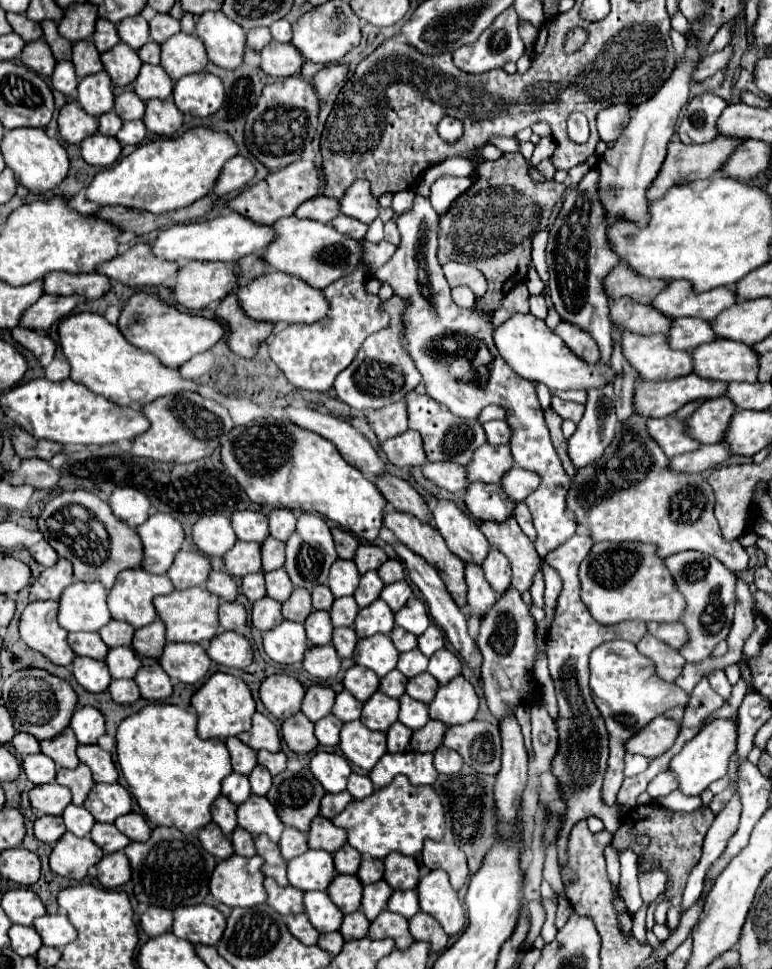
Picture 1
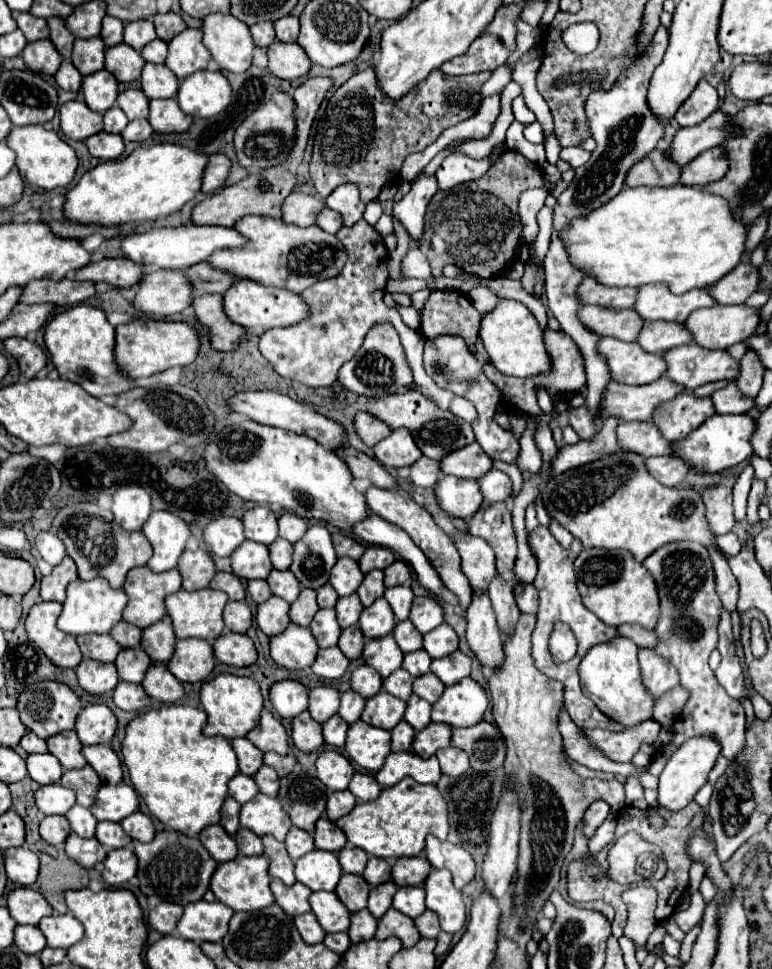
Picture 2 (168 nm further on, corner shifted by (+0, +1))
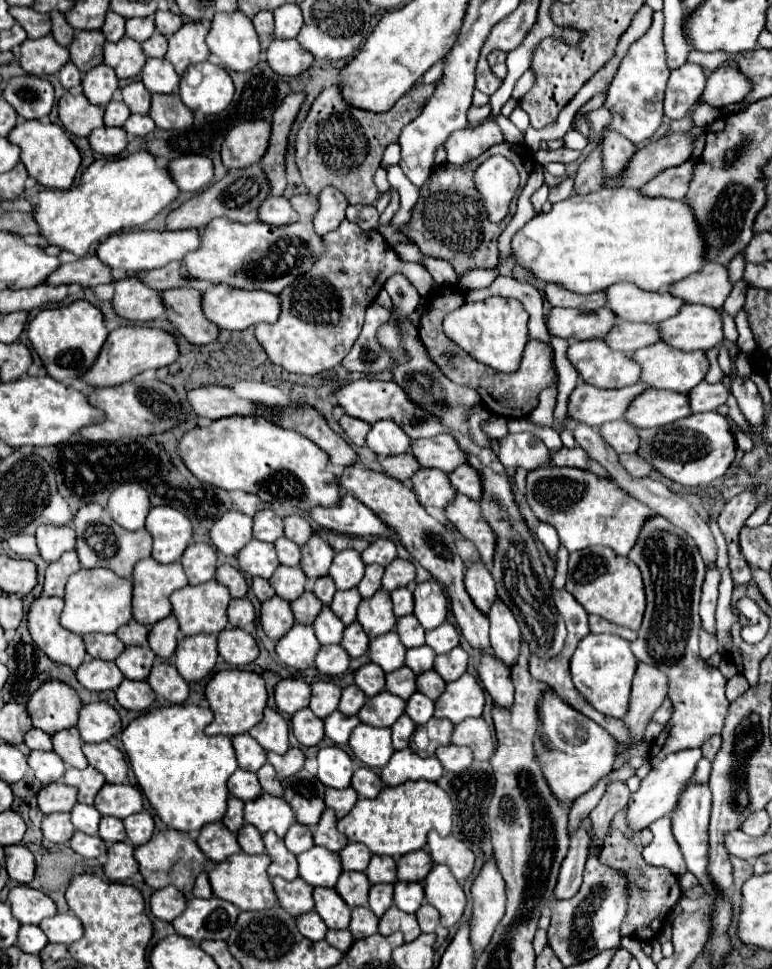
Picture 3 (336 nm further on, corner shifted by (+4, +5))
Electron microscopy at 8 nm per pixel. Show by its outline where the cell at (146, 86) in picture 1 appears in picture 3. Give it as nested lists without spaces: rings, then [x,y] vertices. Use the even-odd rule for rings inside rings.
[[[148,59],[140,77],[150,93],[172,93],[180,83],[180,75],[166,59]]]

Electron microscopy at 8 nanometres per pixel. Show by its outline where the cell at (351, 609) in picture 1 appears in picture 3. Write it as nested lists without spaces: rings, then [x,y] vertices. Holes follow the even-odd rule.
[[[348,589],[348,591],[336,591],[330,609],[344,621],[344,625],[350,625],[356,619],[356,609],[360,605],[362,597],[358,593],[358,589]]]

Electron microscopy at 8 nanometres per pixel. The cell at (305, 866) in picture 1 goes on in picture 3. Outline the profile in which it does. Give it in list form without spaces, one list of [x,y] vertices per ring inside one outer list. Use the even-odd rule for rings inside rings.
[[[316,845],[310,851],[298,855],[298,865],[300,865],[300,877],[314,887],[316,885],[334,887],[342,873],[340,855]]]

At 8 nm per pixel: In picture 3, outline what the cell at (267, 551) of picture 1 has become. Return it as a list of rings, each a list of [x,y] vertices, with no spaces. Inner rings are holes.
[[[280,537],[274,545],[276,545],[276,553],[278,553],[278,559],[280,559],[282,565],[294,567],[294,565],[300,563],[300,547],[294,541]]]

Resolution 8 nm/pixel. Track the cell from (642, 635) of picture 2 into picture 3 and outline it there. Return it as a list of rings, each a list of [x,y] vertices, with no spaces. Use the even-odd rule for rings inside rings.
[[[590,615],[590,633],[612,633],[612,635],[618,635],[618,637],[624,637],[628,641],[634,641],[636,637],[636,631],[630,631],[626,627],[620,627],[620,625],[614,625],[598,615]]]

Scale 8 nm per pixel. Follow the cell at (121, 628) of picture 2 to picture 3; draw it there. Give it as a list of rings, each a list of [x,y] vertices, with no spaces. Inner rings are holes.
[[[134,619],[130,623],[126,623],[126,625],[122,625],[122,629],[118,629],[116,635],[126,645],[146,645],[148,643],[148,627],[134,621]]]

